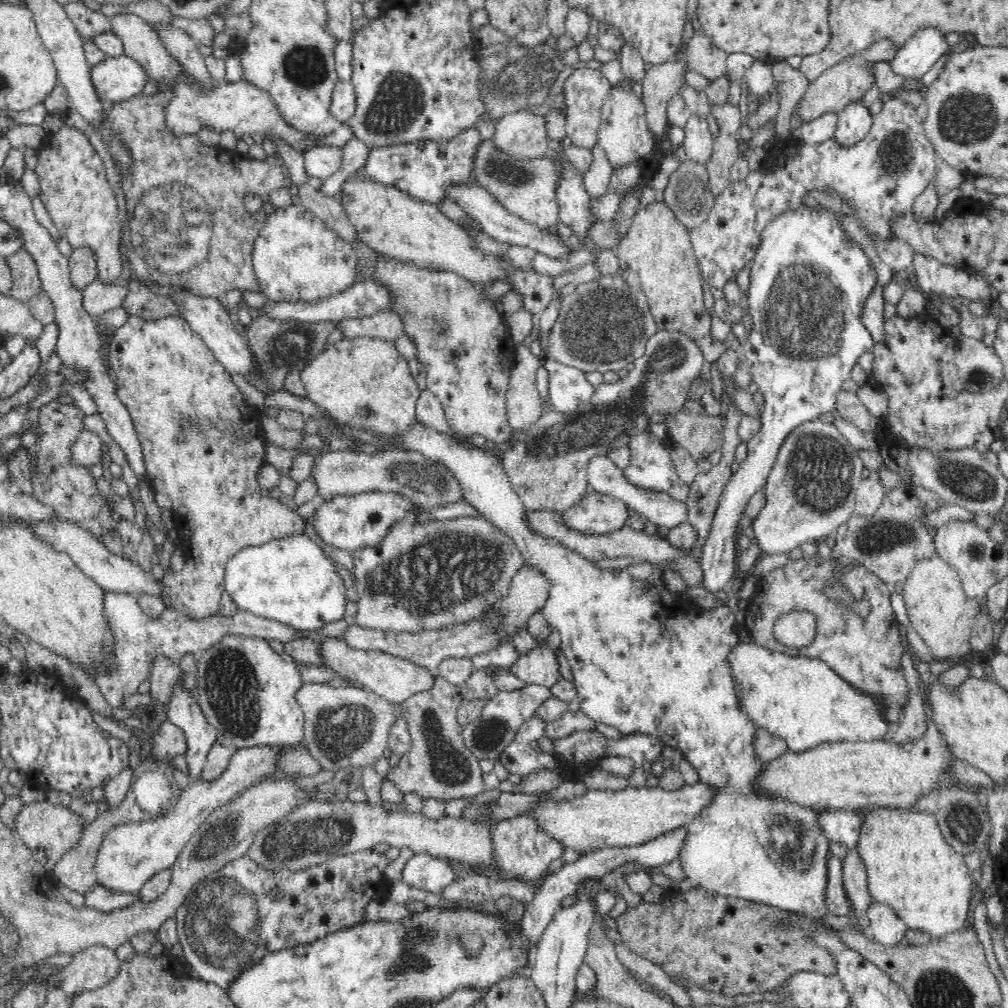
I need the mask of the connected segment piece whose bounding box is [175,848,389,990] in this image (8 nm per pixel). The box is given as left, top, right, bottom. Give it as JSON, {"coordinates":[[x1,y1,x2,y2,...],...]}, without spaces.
{"coordinates":[[375,848,333,856,304,873,270,870,270,876,256,886,256,892,250,892,236,880,222,876,222,872,214,872,190,888,184,902,177,908,177,935,183,946,183,956,195,970,197,978,226,990,243,969,250,968,263,956,312,943,327,934,356,925,366,904,372,898,381,899,386,894,388,884,384,880,384,868,388,863,388,858]]}

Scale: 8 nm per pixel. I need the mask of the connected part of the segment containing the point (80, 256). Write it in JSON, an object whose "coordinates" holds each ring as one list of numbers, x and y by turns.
{"coordinates":[[88,247,74,249,70,256,70,279,82,292,98,279,98,257]]}

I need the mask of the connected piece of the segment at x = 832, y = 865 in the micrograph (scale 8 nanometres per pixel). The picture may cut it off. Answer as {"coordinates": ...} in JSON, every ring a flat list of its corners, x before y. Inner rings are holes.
{"coordinates":[[831,853,826,854,827,883,824,890,824,904,836,916,850,916,850,903,844,893,843,861]]}

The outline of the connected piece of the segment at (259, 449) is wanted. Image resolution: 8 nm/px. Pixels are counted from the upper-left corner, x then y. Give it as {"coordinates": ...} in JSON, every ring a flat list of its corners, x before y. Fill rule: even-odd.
{"coordinates":[[130,315,128,322,121,328,116,329,116,336,114,336,114,340,112,340,109,348,109,364,111,364,115,374,117,374,117,398,126,406,132,419,132,425,134,425,134,431,136,431,136,437,140,441,140,445,142,445,144,469,146,469,145,478,151,482,156,492,159,491,170,498,173,506,174,526,178,532,176,543,180,545,180,548,187,555,187,563,184,567,176,573,166,573,167,579,163,580,164,586,167,586,169,592,171,606,180,614,190,617,192,620,199,621,200,619,214,616,218,613,223,595,226,562,243,548,268,544,272,540,282,540,282,538,288,538,288,536,304,535,306,520,300,517,288,504,276,504,262,497,262,489,256,479,260,468,267,464,265,460,264,436,259,429,261,413,250,406,250,404,247,404,238,386,232,383,230,373,217,361,217,358,206,346,206,343,190,329,190,326,182,318,168,316,152,321,151,319,142,319,141,317]]}

